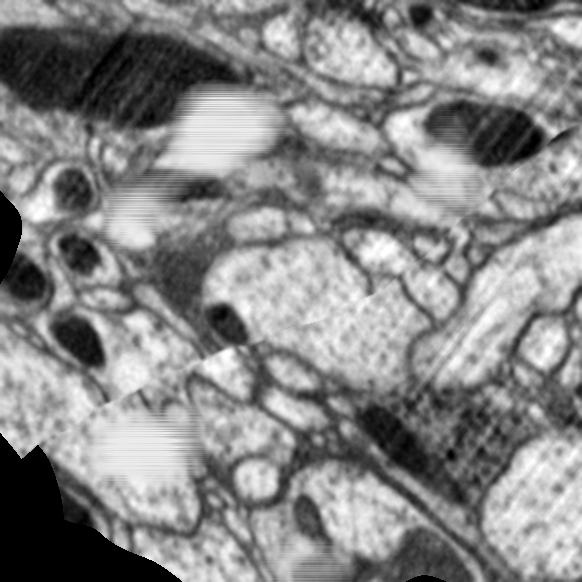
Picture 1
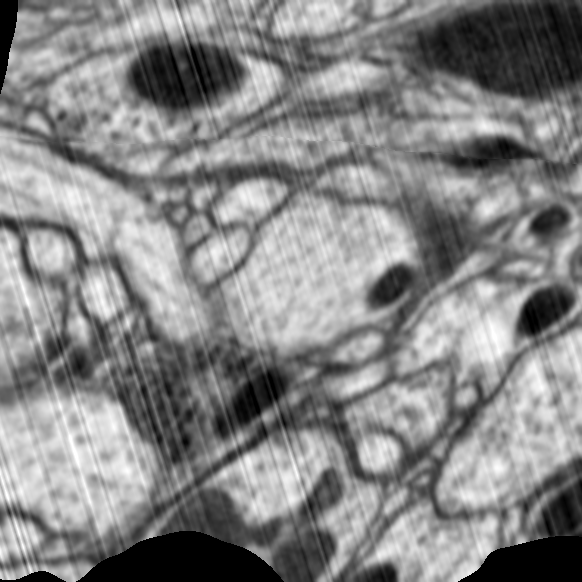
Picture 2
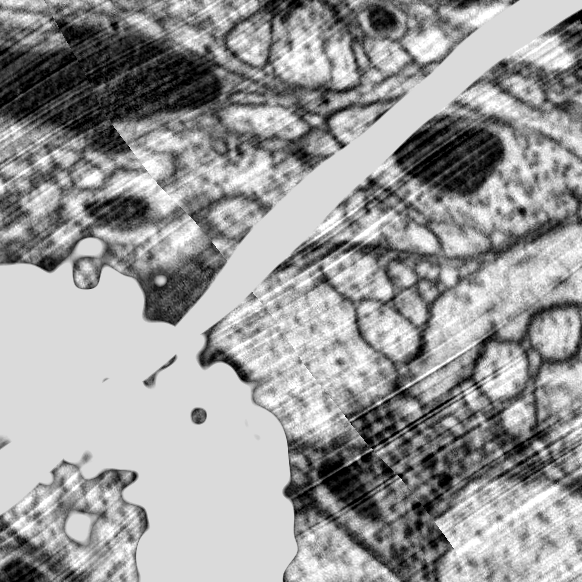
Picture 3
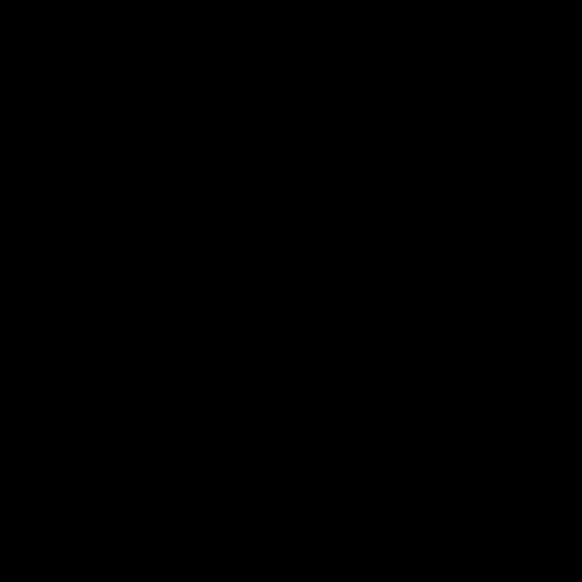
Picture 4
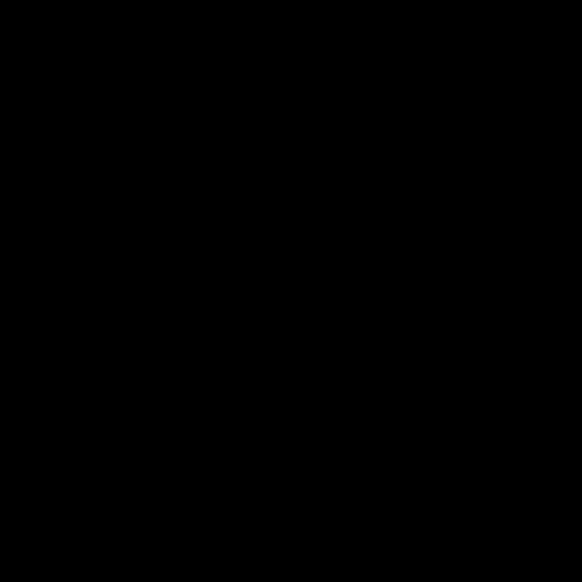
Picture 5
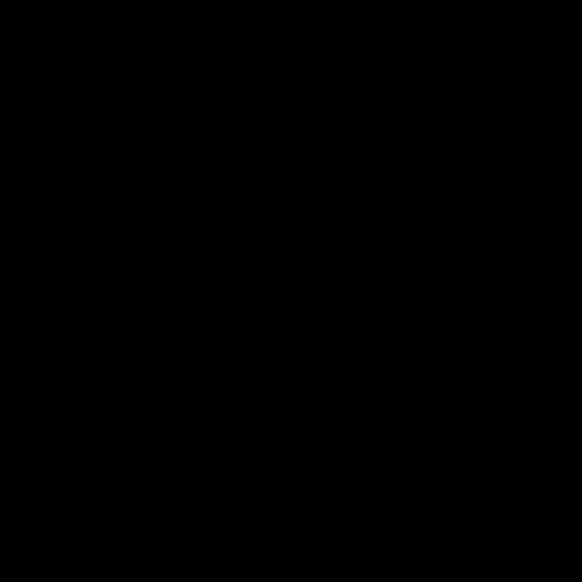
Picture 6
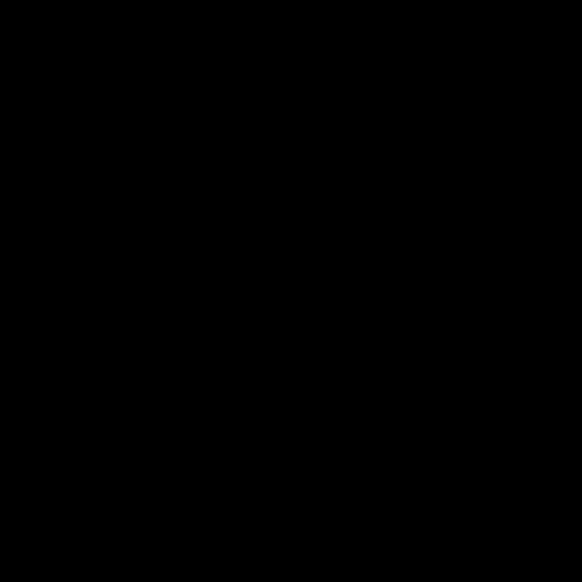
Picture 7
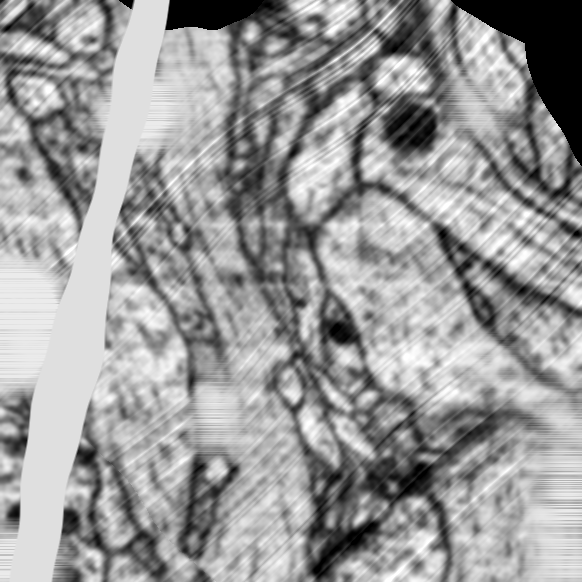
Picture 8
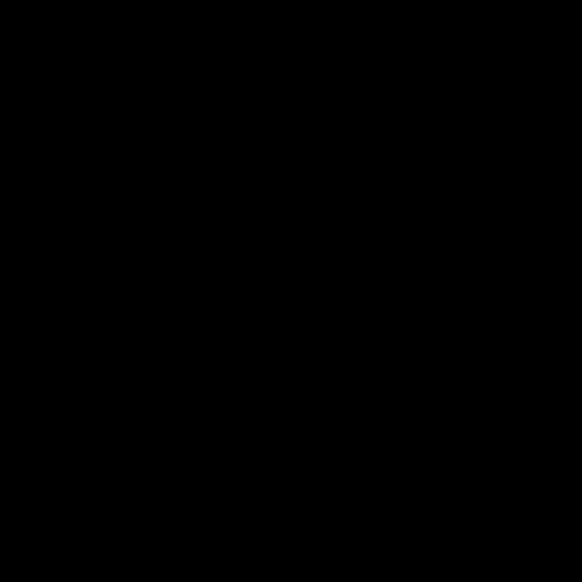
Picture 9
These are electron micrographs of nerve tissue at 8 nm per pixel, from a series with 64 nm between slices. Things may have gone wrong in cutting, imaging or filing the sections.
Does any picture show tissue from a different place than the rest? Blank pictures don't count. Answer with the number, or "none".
8

